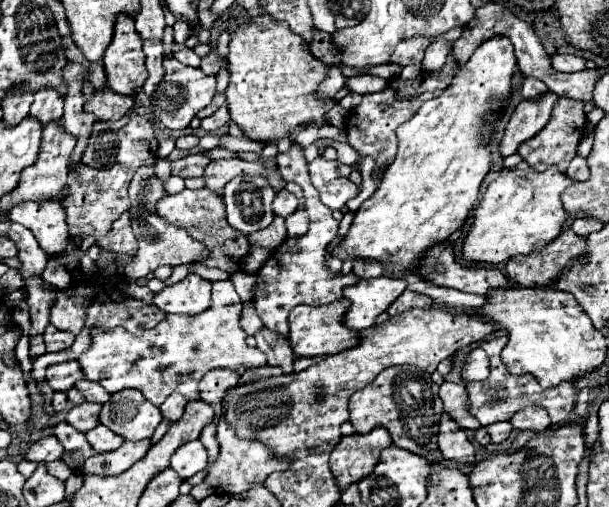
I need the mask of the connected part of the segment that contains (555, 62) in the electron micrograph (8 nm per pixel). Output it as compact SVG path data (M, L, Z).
M551 56L551 66L555 72L579 72L585 68L585 60L579 56Z

